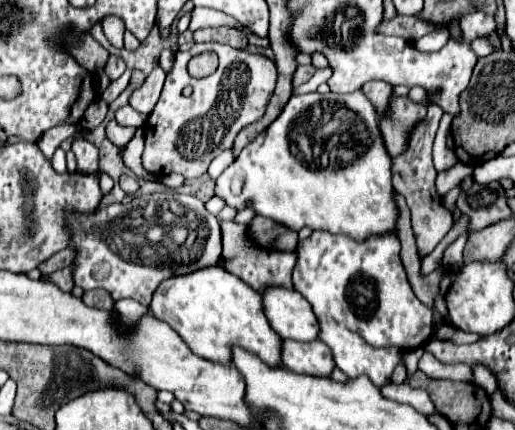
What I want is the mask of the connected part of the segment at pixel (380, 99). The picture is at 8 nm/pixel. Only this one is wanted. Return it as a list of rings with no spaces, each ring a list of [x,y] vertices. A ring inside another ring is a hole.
[[[371,81],[367,85],[363,85],[363,93],[371,99],[371,103],[379,109],[379,113],[383,115],[389,107],[389,97],[391,97],[391,85],[383,83],[383,81]]]

